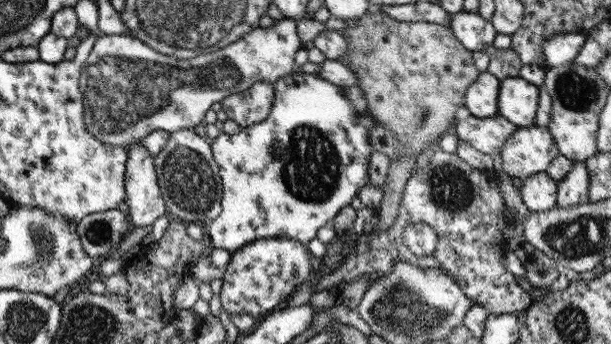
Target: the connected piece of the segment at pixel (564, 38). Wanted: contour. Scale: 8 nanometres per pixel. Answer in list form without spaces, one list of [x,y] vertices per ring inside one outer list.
[[[557,33],[543,40],[543,54],[548,68],[572,62],[583,48],[585,39],[586,35],[581,33]]]

